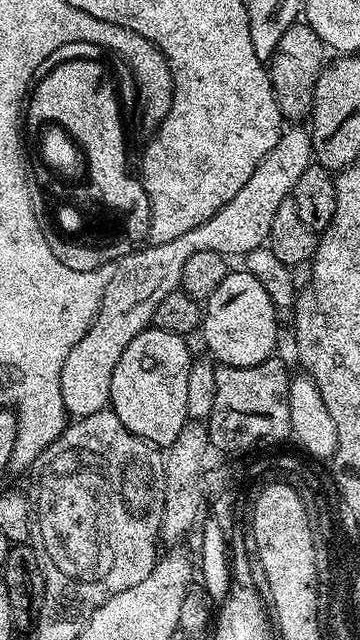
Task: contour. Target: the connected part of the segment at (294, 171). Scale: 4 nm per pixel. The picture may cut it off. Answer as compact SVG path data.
M296 124L288 128L292 130L285 129L281 133L278 144L274 144L258 168L254 168L254 176L242 184L238 196L234 196L230 204L206 220L206 224L198 224L198 228L190 228L190 232L182 232L182 236L166 244L148 244L133 249L133 254L115 263L112 279L102 296L96 319L82 340L78 340L78 344L70 350L70 356L66 356L66 364L62 366L62 400L73 419L85 418L109 405L110 376L114 376L114 368L118 368L118 360L122 360L126 344L130 344L134 336L149 329L154 312L158 312L158 304L162 304L170 292L181 289L183 268L195 253L245 256L267 243L278 204L291 195L294 184L298 184L298 176L302 176L302 172L306 172L306 168L314 162L312 135L302 127Z

